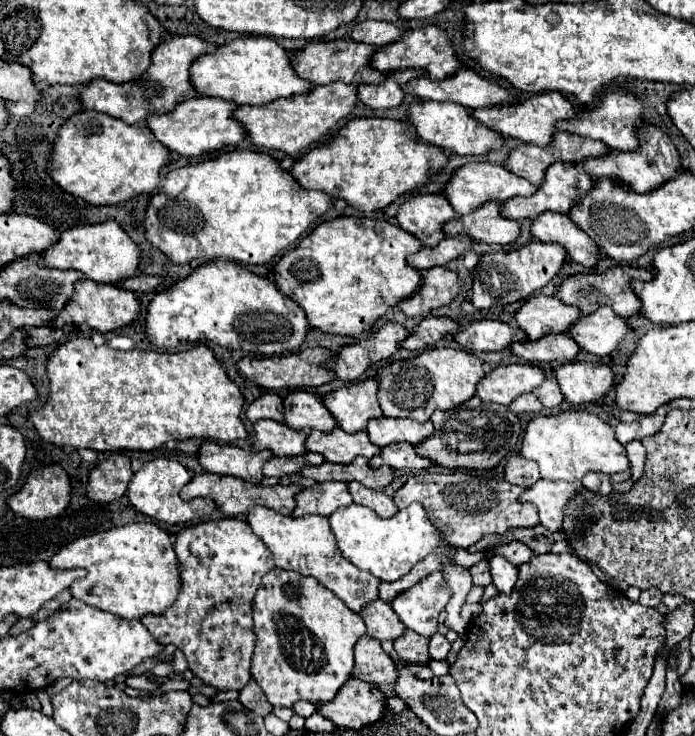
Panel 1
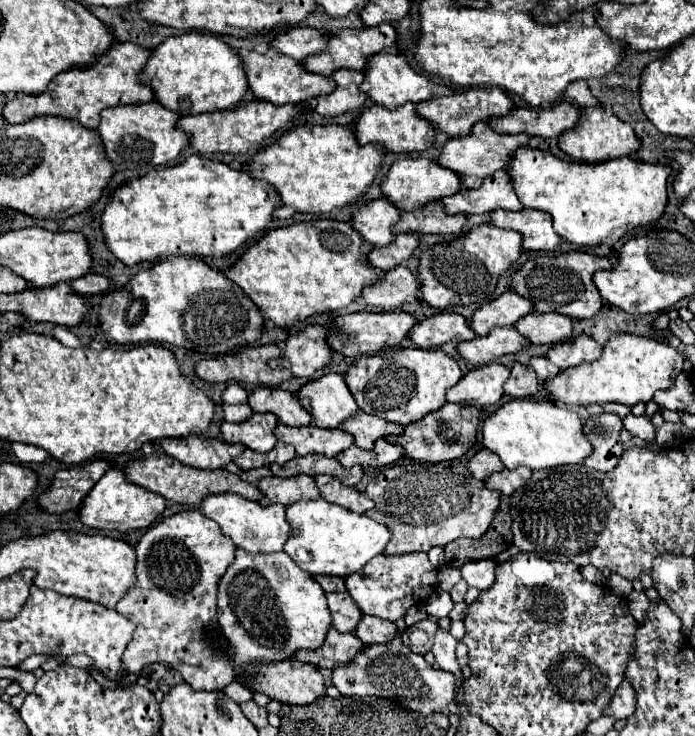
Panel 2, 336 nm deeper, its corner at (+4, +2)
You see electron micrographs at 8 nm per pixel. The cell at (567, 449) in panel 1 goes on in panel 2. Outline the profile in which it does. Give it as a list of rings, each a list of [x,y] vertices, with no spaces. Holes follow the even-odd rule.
[[[514,399],[514,401],[504,403],[498,411],[490,413],[484,419],[482,445],[486,449],[494,451],[506,469],[514,469],[520,465],[530,467],[530,469],[548,469],[548,467],[558,467],[558,465],[568,465],[568,463],[582,463],[586,459],[586,455],[590,455],[590,443],[582,435],[582,419],[574,411],[570,411],[566,407],[558,407],[550,401]]]

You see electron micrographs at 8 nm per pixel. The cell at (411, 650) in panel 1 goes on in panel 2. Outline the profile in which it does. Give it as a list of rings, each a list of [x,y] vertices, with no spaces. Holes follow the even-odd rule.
[[[362,615],[354,635],[364,643],[386,643],[394,637],[396,633],[396,625],[384,619],[374,619],[372,615]]]

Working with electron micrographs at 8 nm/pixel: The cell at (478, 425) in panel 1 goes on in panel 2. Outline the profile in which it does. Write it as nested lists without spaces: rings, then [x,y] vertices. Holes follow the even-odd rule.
[[[444,403],[438,411],[430,411],[420,421],[414,421],[404,427],[404,433],[398,435],[398,443],[404,447],[404,453],[410,459],[428,461],[428,463],[442,463],[462,457],[474,443],[478,435],[478,409],[472,405],[456,405]]]

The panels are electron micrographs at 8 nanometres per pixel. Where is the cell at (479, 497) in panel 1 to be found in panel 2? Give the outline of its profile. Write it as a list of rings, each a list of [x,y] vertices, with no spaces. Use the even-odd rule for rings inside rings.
[[[402,457],[366,485],[366,495],[374,501],[370,517],[386,525],[392,533],[384,555],[430,551],[432,547],[444,547],[460,537],[480,539],[500,505],[496,491],[486,489],[484,481],[470,479],[466,457],[436,465],[414,463]]]

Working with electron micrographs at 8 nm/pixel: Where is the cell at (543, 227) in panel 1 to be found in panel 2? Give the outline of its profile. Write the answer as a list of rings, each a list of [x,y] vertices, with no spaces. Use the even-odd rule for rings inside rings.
[[[498,209],[490,213],[492,225],[518,231],[522,235],[524,251],[554,251],[560,243],[558,235],[554,235],[550,215],[534,209],[522,211],[506,211]]]

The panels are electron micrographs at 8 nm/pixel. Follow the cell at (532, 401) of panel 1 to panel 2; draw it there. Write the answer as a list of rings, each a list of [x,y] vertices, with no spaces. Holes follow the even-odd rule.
[[[516,361],[510,369],[508,381],[504,383],[506,395],[526,399],[526,397],[536,395],[538,389],[540,389],[540,383],[538,383],[538,377],[536,377],[534,369],[530,369],[528,365],[522,365],[522,363]]]

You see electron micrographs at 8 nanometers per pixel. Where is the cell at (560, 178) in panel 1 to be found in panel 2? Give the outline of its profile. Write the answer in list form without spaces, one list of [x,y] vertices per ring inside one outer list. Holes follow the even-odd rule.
[[[500,169],[492,177],[486,177],[478,189],[460,189],[458,193],[442,199],[442,205],[450,215],[490,213],[496,209],[522,209],[520,199],[514,195],[514,189],[510,187],[510,177],[506,169]]]

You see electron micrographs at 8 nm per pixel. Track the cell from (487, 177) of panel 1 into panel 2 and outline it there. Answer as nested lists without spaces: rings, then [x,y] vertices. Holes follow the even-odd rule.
[[[406,157],[396,159],[380,183],[380,191],[384,199],[388,199],[400,211],[418,211],[428,201],[454,195],[458,189],[460,189],[460,177],[454,171],[440,167],[438,163],[428,161],[428,159],[406,159]]]

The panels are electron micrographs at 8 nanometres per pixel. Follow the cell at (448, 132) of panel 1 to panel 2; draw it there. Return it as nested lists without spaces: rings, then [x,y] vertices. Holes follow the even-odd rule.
[[[406,103],[406,105],[402,105],[394,111],[378,107],[378,105],[372,105],[372,107],[364,109],[360,113],[360,117],[356,119],[354,133],[356,133],[358,143],[362,143],[362,145],[380,143],[380,145],[384,145],[384,149],[388,149],[392,153],[424,151],[426,147],[430,147],[434,143],[434,127],[428,121],[424,121],[422,117],[416,115],[412,103]]]

